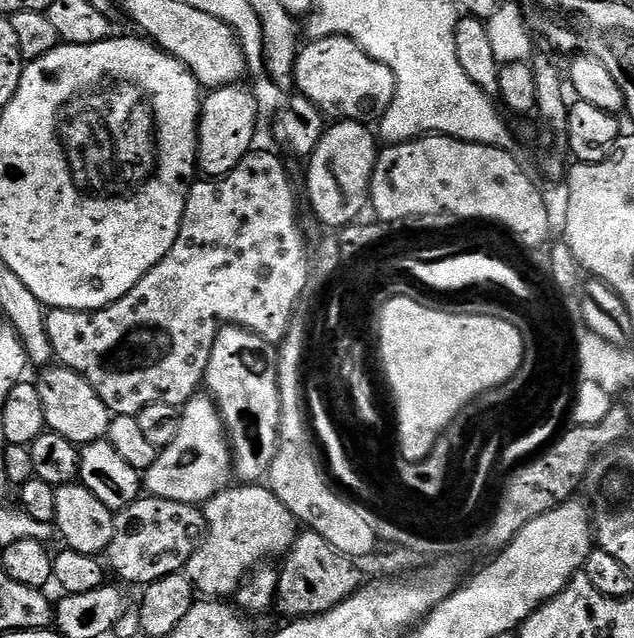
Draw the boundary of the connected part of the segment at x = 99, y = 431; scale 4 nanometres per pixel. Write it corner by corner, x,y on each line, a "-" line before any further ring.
62,365
42,368
38,375
35,388
41,399
41,409
45,409
46,430
56,431
58,435
76,445
106,439
113,416
105,401
97,397
93,385
89,385
85,376

